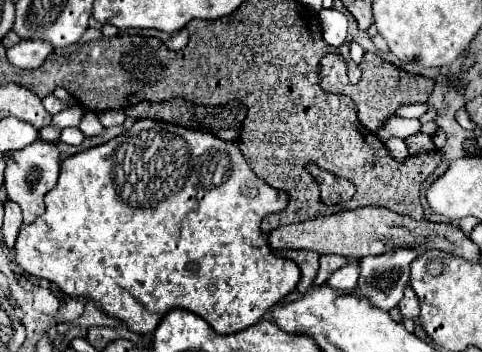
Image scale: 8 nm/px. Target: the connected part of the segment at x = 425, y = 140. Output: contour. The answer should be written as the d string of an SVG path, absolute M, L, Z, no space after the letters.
M414 133L414 135L406 137L404 141L406 141L406 147L408 147L410 155L436 151L436 147L434 147L434 143L432 143L432 137L430 137L430 135L424 135L424 133Z

